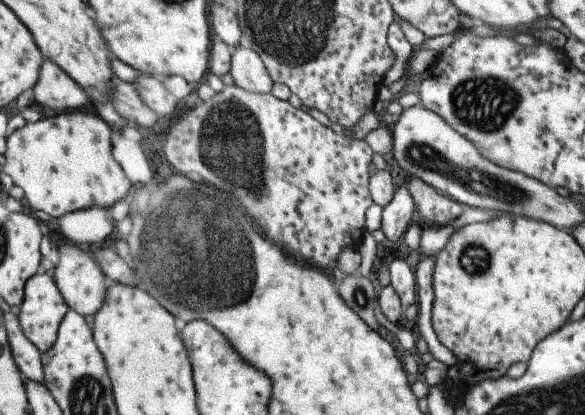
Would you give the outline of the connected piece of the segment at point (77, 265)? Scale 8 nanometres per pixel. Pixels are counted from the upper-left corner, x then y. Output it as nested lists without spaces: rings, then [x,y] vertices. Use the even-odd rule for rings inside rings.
[[[66,245],[59,248],[60,262],[57,266],[54,277],[56,284],[60,288],[65,301],[71,310],[84,315],[95,315],[104,304],[107,287],[105,287],[105,276],[102,267],[97,265],[93,259],[94,255],[89,255],[77,245]]]

